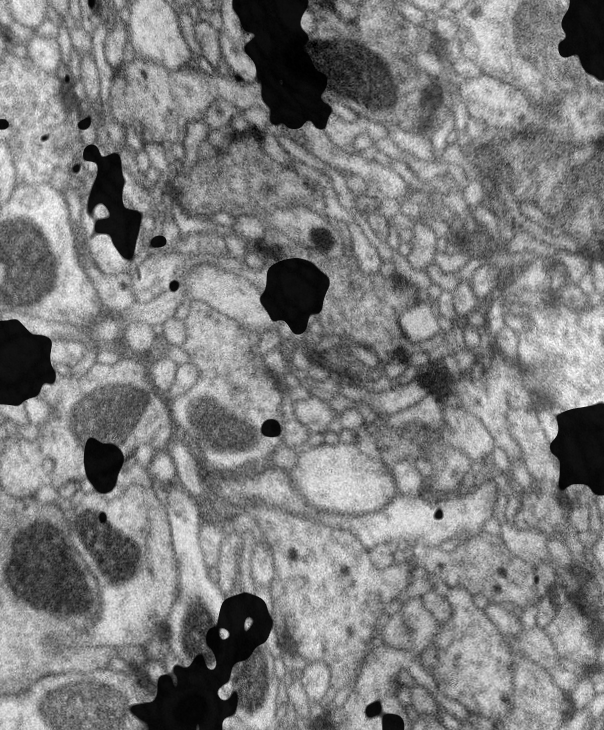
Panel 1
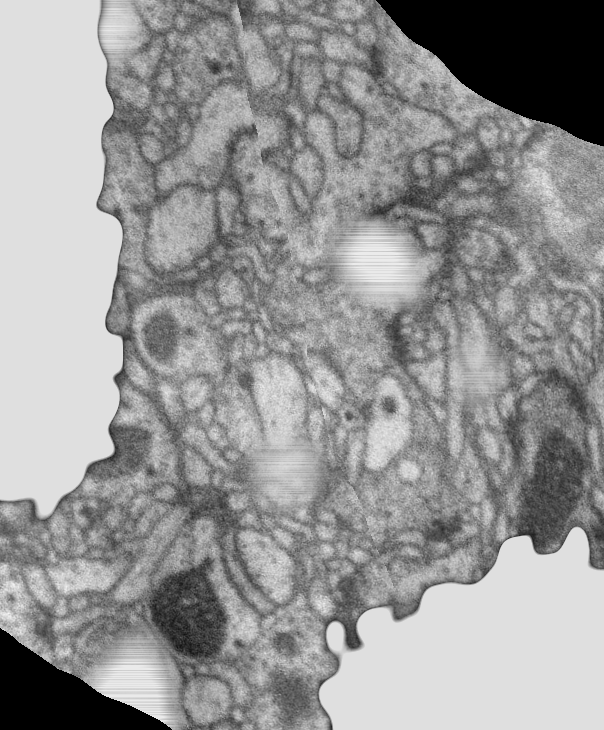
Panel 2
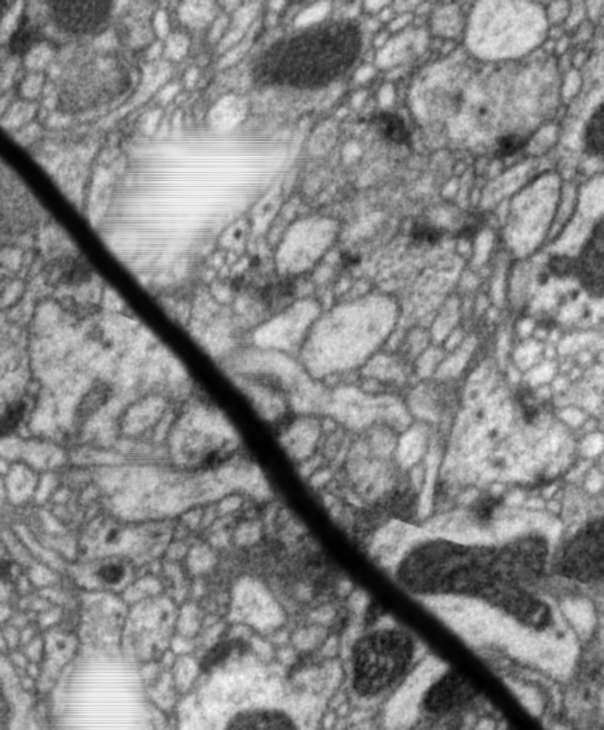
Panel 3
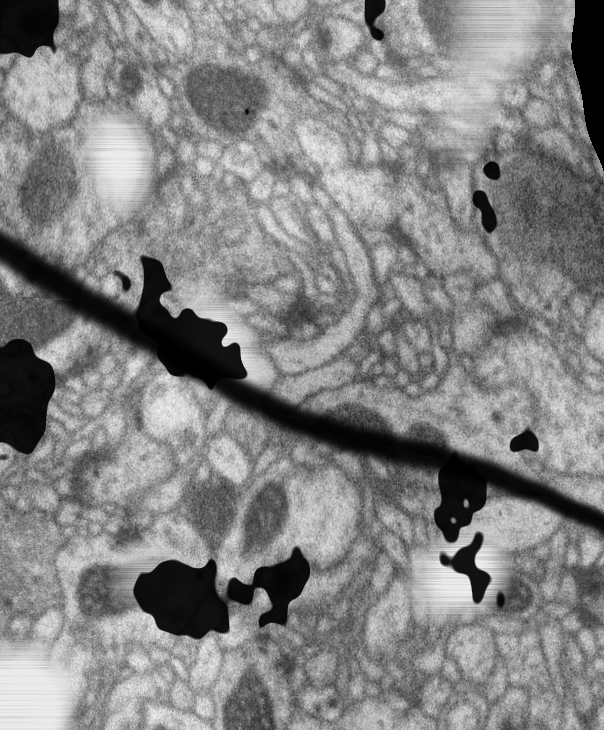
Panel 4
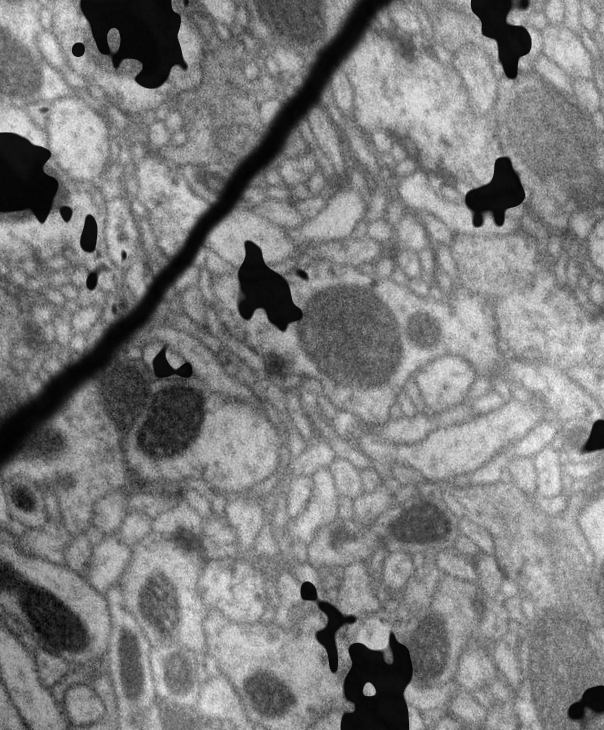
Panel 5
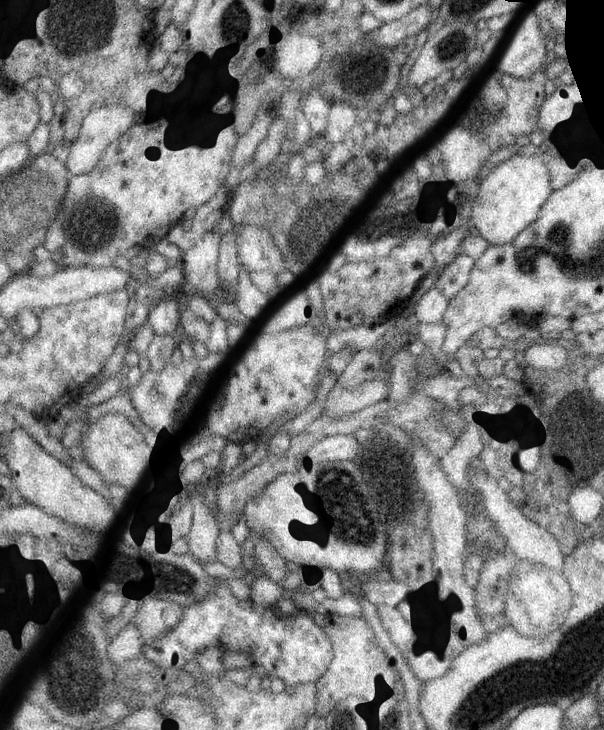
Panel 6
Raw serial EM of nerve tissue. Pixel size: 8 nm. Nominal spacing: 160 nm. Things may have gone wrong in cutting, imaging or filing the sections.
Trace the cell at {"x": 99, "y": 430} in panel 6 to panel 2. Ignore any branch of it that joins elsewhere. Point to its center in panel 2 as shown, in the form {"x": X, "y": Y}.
{"x": 306, "y": 167}

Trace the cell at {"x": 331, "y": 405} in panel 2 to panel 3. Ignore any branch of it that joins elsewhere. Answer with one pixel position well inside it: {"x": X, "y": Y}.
{"x": 288, "y": 332}

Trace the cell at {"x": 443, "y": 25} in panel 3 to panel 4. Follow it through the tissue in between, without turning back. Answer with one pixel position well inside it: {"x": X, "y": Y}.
{"x": 94, "y": 72}

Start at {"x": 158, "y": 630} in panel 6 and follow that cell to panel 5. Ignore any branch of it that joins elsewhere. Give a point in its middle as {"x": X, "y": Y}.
{"x": 355, "y": 598}

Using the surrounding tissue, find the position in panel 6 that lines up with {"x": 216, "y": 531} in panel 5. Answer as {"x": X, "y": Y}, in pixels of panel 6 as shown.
{"x": 304, "y": 600}

